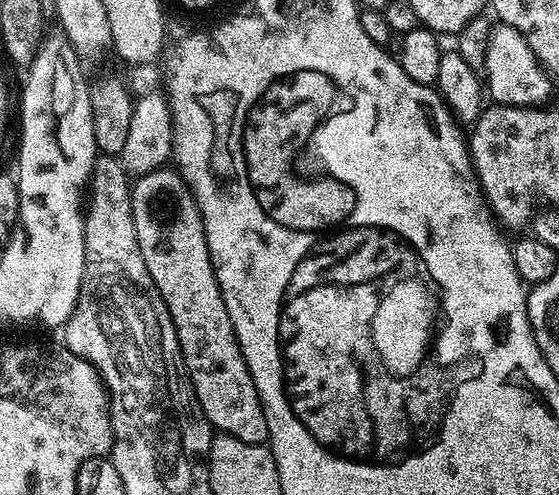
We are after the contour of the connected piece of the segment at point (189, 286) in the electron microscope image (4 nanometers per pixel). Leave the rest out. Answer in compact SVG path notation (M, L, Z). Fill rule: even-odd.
M159 169L150 171L147 175L139 175L133 180L130 189L132 221L136 225L136 241L140 245L144 265L148 265L148 273L152 273L152 281L156 289L160 289L160 297L172 317L186 374L190 376L190 384L194 386L200 409L211 428L245 443L265 444L270 438L268 421L264 417L264 409L256 393L252 373L248 373L248 365L244 361L244 353L238 344L234 326L228 317L222 290L216 281L216 273L208 253L202 214L196 205L194 194L190 192L190 186L182 180L177 170L170 170Z

